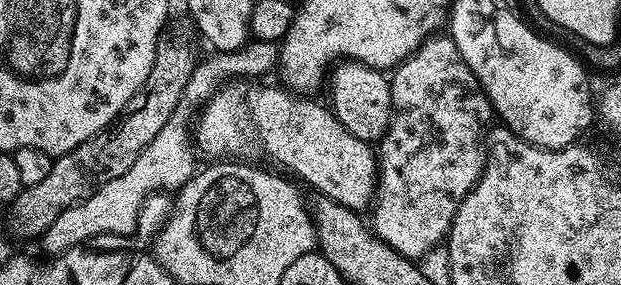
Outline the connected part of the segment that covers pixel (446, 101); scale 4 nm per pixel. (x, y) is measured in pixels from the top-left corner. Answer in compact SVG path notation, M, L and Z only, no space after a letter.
M448 33L430 35L413 54L397 64L389 88L393 116L379 140L381 148L378 146L375 151L378 172L377 190L371 203L371 230L403 257L420 261L434 247L446 242L459 205L485 172L487 135L484 130L481 132L481 123L492 120L495 112L475 73L471 73L467 61L463 61L459 45L455 45Z

